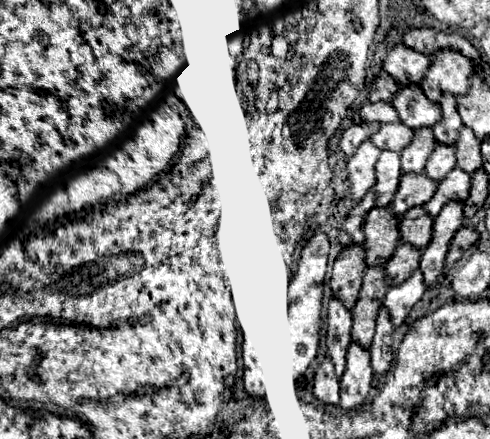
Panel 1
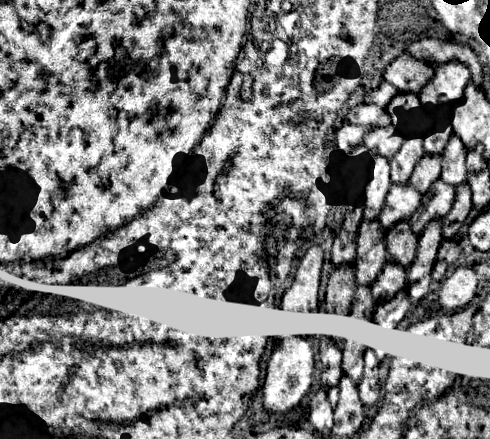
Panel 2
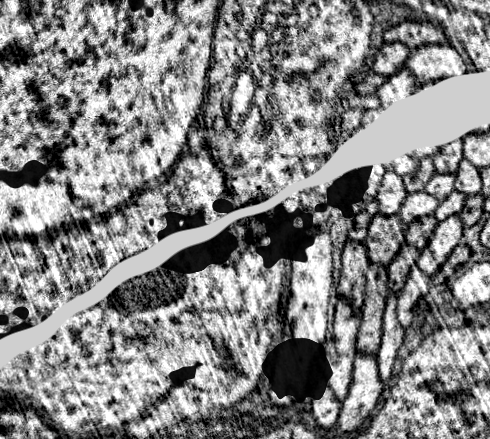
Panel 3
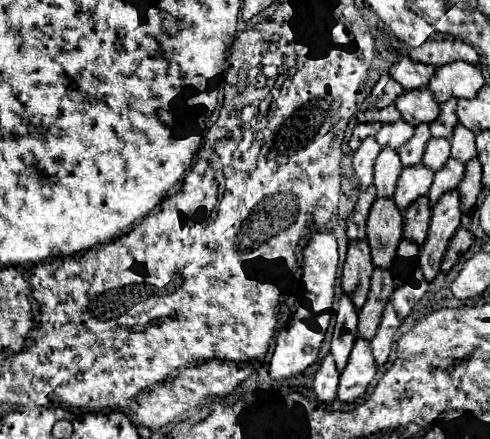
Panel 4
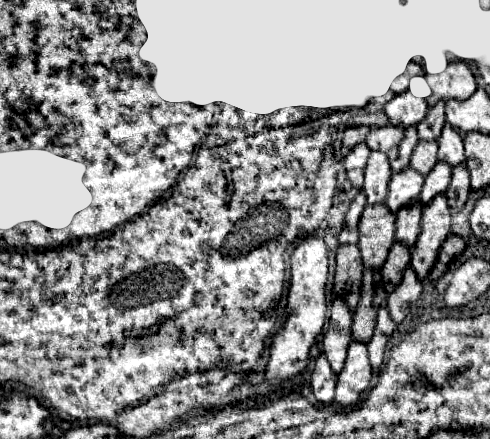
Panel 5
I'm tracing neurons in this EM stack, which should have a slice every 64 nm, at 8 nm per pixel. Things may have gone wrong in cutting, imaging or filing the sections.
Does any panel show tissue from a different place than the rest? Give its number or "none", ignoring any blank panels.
none

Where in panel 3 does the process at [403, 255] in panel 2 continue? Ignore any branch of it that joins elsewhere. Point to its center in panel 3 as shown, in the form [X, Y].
[419, 232]

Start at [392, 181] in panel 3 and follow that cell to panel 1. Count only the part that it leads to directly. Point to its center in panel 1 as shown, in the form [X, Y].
[389, 169]

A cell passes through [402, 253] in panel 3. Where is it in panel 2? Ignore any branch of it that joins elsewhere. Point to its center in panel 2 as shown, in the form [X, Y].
[392, 281]

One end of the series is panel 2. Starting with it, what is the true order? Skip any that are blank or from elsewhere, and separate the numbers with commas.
2, 1, 4, 5, 3

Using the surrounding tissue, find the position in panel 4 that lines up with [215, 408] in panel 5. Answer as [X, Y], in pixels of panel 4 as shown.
[225, 393]

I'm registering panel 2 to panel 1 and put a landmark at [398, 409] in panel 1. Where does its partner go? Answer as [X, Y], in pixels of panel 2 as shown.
[386, 435]

